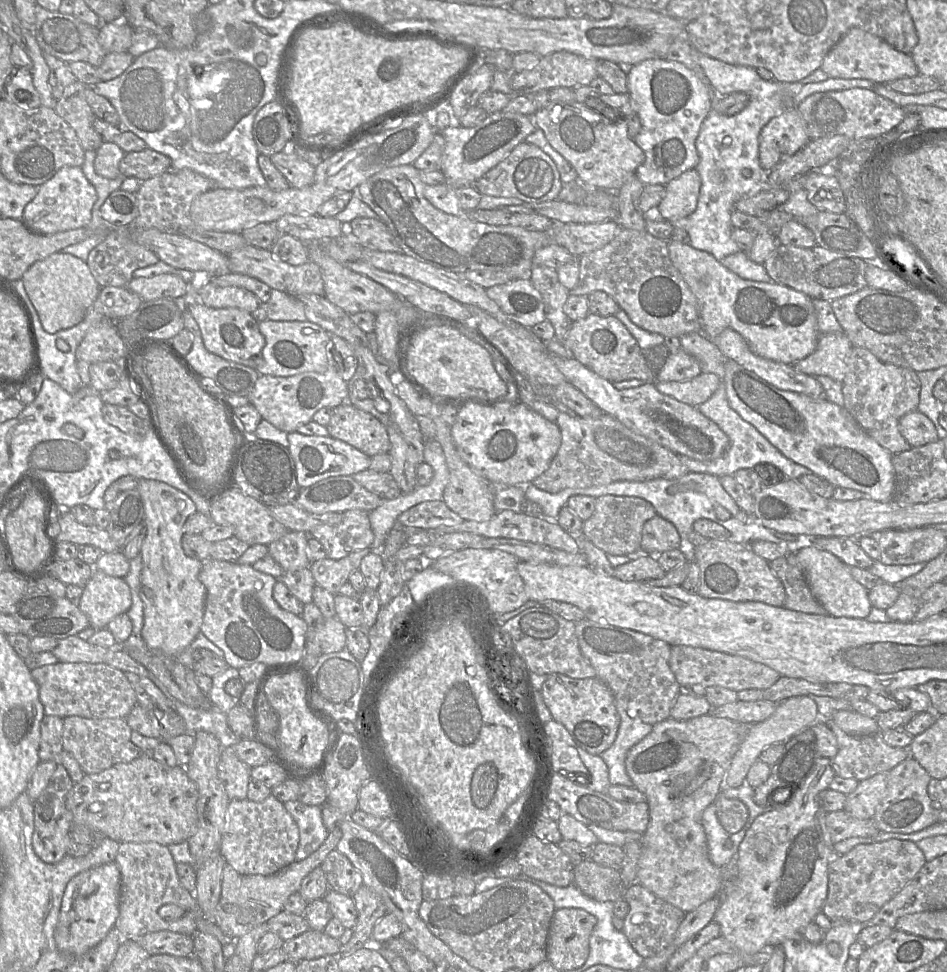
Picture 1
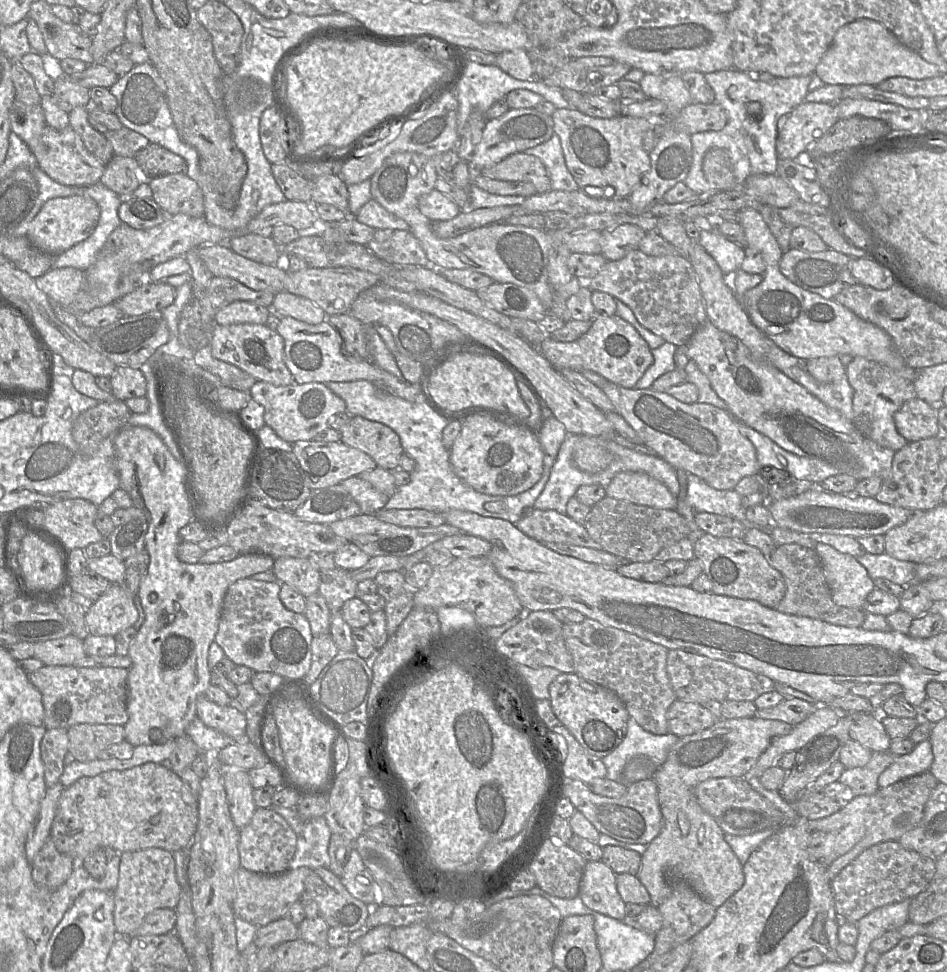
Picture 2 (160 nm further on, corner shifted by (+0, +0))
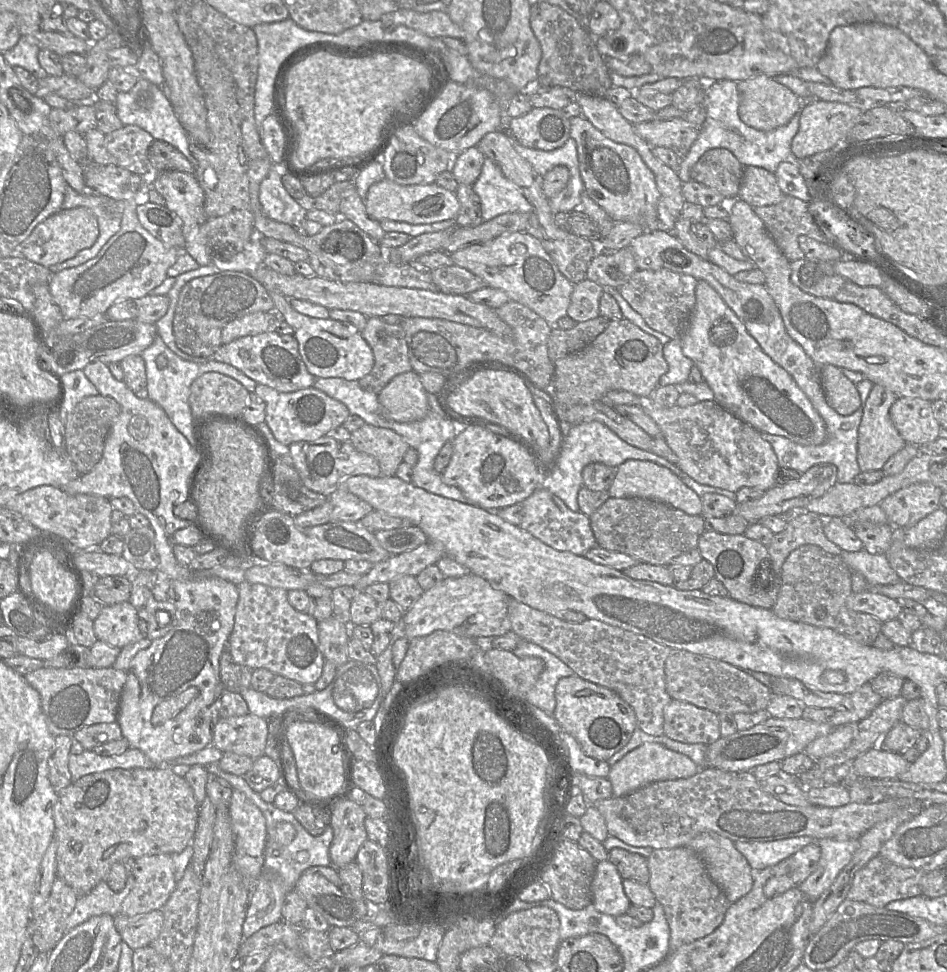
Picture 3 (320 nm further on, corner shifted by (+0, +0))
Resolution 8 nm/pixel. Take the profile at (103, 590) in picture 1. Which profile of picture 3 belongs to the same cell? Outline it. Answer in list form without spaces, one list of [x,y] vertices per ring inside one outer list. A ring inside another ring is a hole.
[[[128,601],[104,606],[93,627],[98,640],[118,648],[145,638],[139,628],[137,611]]]

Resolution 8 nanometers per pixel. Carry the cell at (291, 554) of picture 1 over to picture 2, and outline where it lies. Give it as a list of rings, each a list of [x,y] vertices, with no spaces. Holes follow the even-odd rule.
[[[277,558],[272,571],[279,583],[288,584],[304,597],[319,592],[320,571],[308,558]]]

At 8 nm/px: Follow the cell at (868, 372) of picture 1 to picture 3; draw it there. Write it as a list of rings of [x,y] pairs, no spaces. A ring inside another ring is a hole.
[[[874,384],[863,407],[858,428],[857,463],[861,472],[881,470],[888,459],[901,450],[906,442],[898,433],[890,418],[890,407],[898,396],[880,384]]]

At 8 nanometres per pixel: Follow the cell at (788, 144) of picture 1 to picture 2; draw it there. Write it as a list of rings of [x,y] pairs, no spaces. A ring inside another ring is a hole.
[[[804,101],[777,122],[778,159],[805,159],[811,146],[838,120],[834,104]]]

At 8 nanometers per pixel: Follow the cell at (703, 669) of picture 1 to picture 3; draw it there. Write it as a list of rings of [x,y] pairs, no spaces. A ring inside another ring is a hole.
[[[671,649],[665,661],[665,683],[666,691],[672,699],[691,703],[716,714],[726,713],[734,715],[736,713],[754,713],[766,710],[773,695],[770,688],[739,667],[715,658],[678,649]]]

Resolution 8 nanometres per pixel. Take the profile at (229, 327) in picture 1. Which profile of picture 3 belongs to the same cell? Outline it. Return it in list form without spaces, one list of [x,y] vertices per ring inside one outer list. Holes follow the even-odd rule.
[[[265,332],[241,337],[221,345],[211,357],[212,360],[234,366],[257,383],[280,392],[295,392],[313,387],[315,382],[315,377],[307,370],[299,354],[298,342],[293,335]]]

